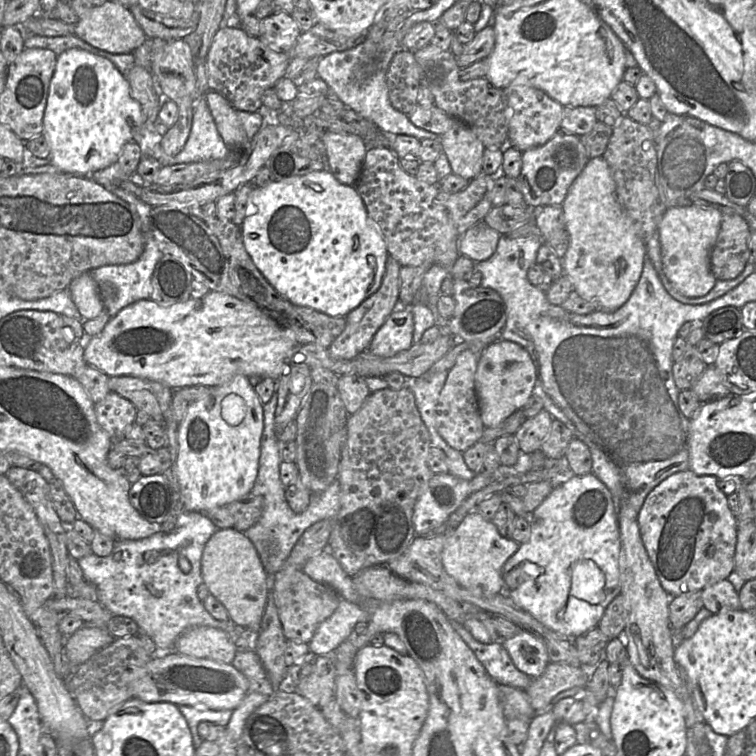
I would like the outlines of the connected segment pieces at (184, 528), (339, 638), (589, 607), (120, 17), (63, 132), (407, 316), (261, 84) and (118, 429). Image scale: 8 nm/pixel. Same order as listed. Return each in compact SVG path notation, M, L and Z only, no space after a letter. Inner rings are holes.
M184 510L178 517L175 527L169 532L159 532L140 540L116 540L110 555L100 557L92 553L77 562L83 571L85 581L96 587L98 601L112 615L132 618L138 624L139 631L150 636L161 653L173 651L178 637L186 630L197 626L218 628L230 635L256 640L257 633L236 626L231 620L219 621L213 618L197 596L197 589L203 584L201 570L203 551L207 542L218 530L219 528L203 514ZM179 557L189 560L191 570L188 573L181 571L178 564Z
M341 598L335 612L318 626L308 643L309 650L318 656L331 655L354 633L358 622L368 623L369 618L369 612L365 608Z
M593 473L583 476L575 475L566 482L554 487L546 499L529 515L529 518L531 523L529 541L520 544L517 552L506 561L502 568L505 588L519 607L530 613L544 626L564 637L576 638L582 636L592 628L597 627L606 607L621 592L619 569L621 543L614 499L608 488Z
M114 1L94 6L85 17L77 21L74 35L96 49L113 54L132 53L147 39L129 9Z
M77 48L68 49L57 56L49 84L42 133L50 146L50 162L59 171L91 177L93 172L117 162L123 146L133 141L144 123L142 107L131 96L129 82L110 60Z
M399 306L376 332L368 350L380 357L392 357L413 345L413 330L410 306Z
M223 25L216 32L207 56L209 90L222 94L236 110L256 112L263 105L264 91L285 77L290 60L287 52L250 36L240 26Z
M111 391L101 402L95 403L95 413L98 424L114 441L123 438L126 428L135 422L137 409L129 400Z

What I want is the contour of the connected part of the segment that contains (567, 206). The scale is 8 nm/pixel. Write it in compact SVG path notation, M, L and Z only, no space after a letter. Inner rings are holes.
M602 156L590 159L573 181L562 203L562 210L570 239L568 250L562 258L564 274L569 277L574 290L583 299L594 303L597 310L617 310L625 304L637 286L647 254L645 242L637 235L632 220L618 201L615 181Z

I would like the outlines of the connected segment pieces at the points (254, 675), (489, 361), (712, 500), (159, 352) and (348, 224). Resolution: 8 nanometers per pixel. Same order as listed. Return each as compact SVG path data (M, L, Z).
M255 651L236 653L231 664L247 678L249 692L257 692L267 696L272 696L275 693L276 690Z
M498 339L479 354L475 391L480 417L485 428L496 427L527 403L532 396L536 371L529 352L520 344Z
M677 472L657 485L638 513L643 545L662 588L671 596L702 591L734 571L737 520L715 476Z
M209 291L200 299L190 298L171 306L161 306L150 298L128 305L109 319L99 335L87 339L84 359L108 377L138 377L159 382L174 390L192 386L219 386L237 375L277 381L292 365L297 345L301 344L255 307L231 295Z
M329 168L313 171L304 176L274 181L267 186L255 185L249 195L247 216L243 219L240 230L247 253L257 269L274 289L295 305L309 307L332 317L345 317L349 312L357 308L367 297L375 293L379 289L386 271L386 261L389 254L382 232L369 217L365 204L357 189L354 186L339 182Z

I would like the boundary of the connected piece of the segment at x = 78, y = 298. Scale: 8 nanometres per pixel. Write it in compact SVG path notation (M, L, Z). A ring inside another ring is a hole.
M89 272L72 280L68 288L83 320L94 319L103 312L104 304L100 296L99 285Z

